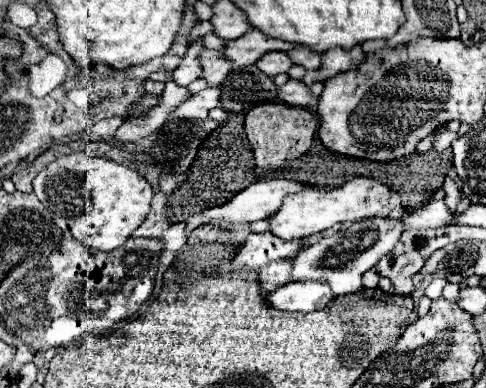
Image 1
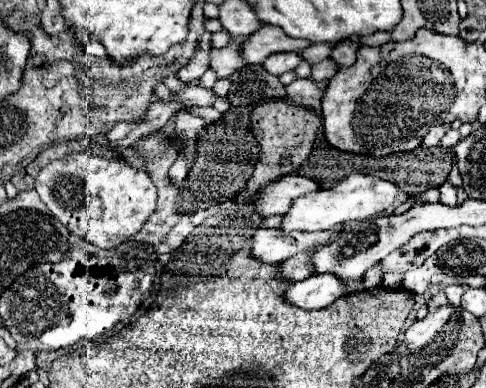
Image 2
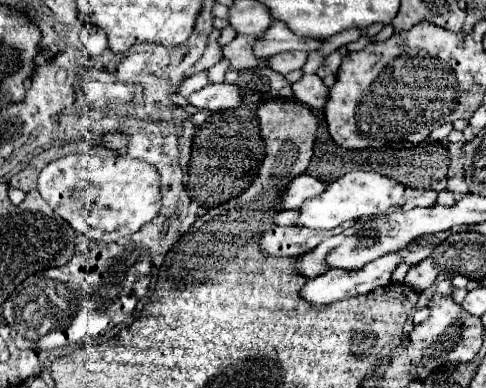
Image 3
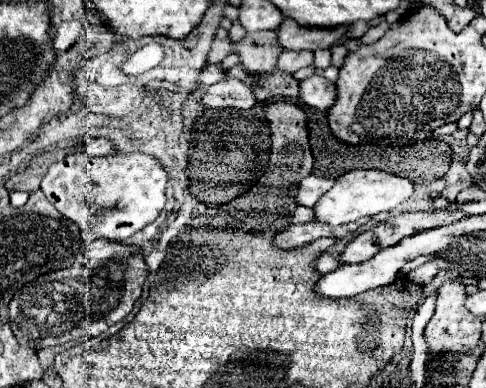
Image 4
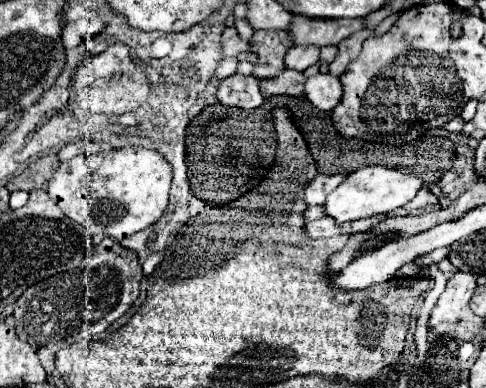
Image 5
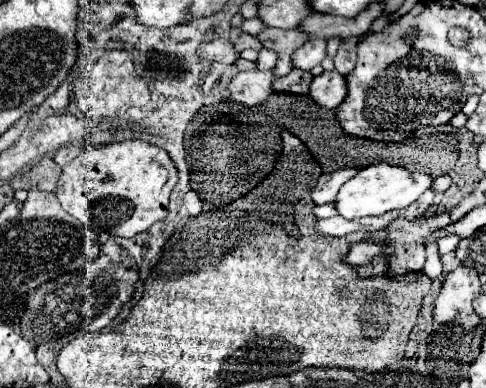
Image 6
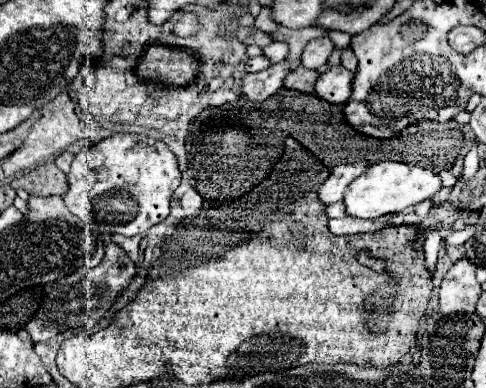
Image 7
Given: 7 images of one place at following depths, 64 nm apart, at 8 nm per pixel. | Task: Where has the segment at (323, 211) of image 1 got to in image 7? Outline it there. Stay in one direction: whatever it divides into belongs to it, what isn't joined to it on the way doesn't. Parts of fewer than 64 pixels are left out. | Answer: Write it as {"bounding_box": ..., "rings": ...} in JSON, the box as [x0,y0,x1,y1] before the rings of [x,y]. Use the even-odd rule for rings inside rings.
{"bounding_box":[344,160,440,218],"rings":[[[386,160],[372,164],[364,174],[360,174],[356,180],[352,180],[352,184],[348,184],[344,192],[344,208],[346,214],[354,218],[380,218],[390,212],[414,206],[424,198],[432,198],[438,192],[440,192],[440,176],[434,174],[432,170]]]}

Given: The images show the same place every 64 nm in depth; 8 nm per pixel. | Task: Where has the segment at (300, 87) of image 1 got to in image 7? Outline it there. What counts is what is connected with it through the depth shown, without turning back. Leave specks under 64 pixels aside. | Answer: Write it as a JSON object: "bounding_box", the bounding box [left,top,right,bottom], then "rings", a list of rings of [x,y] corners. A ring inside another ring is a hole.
{"bounding_box":[316,66,352,104],"rings":[[[334,66],[316,80],[316,96],[330,104],[344,104],[352,92],[352,72],[342,66]]]}

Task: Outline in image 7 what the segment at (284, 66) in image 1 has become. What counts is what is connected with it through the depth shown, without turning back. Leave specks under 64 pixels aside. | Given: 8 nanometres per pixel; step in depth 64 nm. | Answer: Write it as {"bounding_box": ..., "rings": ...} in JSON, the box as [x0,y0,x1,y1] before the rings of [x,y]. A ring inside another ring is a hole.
{"bounding_box":[300,36,334,70],"rings":[[[328,36],[314,38],[314,40],[310,40],[310,42],[306,44],[306,48],[302,50],[302,56],[300,56],[302,66],[316,70],[316,68],[320,68],[320,66],[326,64],[326,60],[328,60],[328,56],[330,56],[332,52],[334,52],[334,46],[332,46],[332,42],[330,42]]]}

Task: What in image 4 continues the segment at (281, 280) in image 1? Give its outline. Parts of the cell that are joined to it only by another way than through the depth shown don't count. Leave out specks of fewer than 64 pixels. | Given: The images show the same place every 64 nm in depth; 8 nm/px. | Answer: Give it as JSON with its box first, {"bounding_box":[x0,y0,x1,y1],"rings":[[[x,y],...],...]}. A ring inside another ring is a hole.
{"bounding_box":[314,250,340,274],"rings":[[[330,250],[322,252],[322,254],[316,258],[316,262],[314,262],[314,270],[316,270],[318,274],[328,274],[328,272],[336,270],[336,266],[340,266],[340,262],[338,262],[338,252],[330,252]]]}

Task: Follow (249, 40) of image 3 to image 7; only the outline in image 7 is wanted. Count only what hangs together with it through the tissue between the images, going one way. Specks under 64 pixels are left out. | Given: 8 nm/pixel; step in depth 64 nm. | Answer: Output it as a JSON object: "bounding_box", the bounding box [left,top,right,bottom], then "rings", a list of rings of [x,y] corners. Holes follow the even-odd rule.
{"bounding_box":[270,26,324,72],"rings":[[[314,26],[312,28],[304,28],[304,30],[278,28],[278,30],[270,32],[270,36],[272,36],[274,42],[288,44],[286,60],[288,60],[288,66],[290,66],[290,72],[292,72],[301,64],[302,48],[308,44],[308,40],[314,40],[316,36],[324,36],[324,30],[322,28],[314,28]]]}

